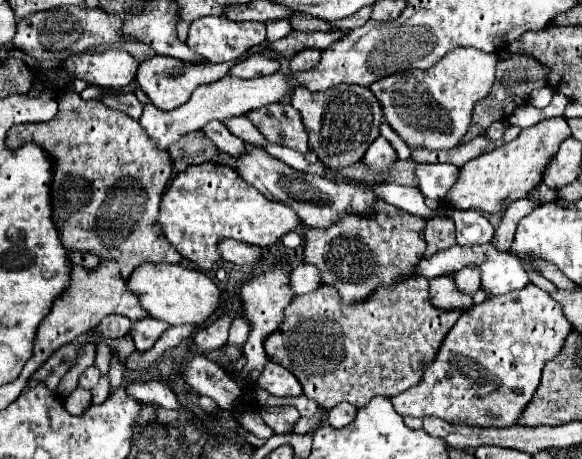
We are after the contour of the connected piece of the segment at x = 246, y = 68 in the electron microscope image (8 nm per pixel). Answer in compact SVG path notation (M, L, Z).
M253 54L247 60L235 64L231 68L231 76L239 76L239 78L257 78L257 76L269 76L275 74L281 68L279 60L269 56L269 54Z

